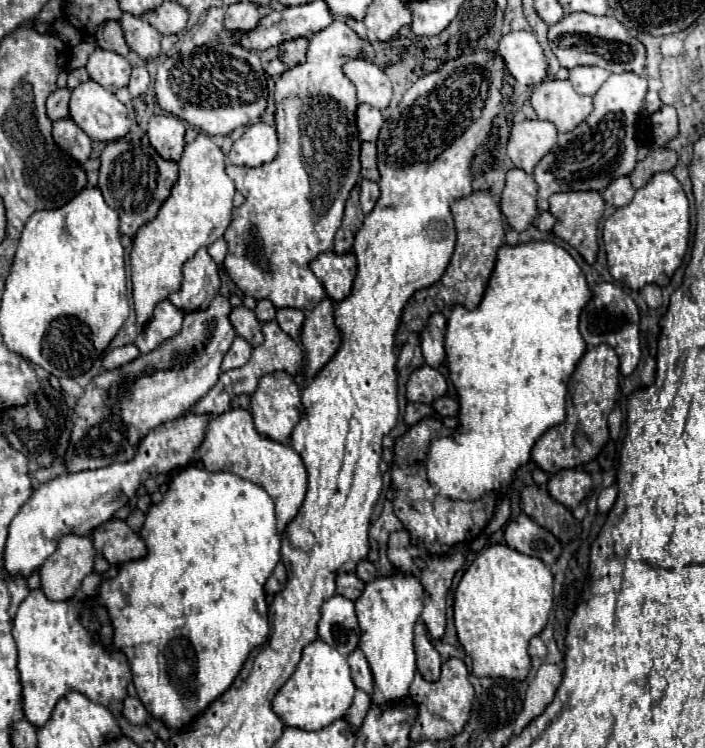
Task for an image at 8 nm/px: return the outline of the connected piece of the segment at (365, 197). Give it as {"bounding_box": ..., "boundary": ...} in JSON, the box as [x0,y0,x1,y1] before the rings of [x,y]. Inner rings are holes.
{"bounding_box":[359,179,381,213],"boundary":[[[363,179],[359,185],[361,185],[361,209],[363,209],[363,213],[371,213],[373,205],[377,203],[379,193],[381,193],[379,185],[375,181],[367,181],[367,179]]]}

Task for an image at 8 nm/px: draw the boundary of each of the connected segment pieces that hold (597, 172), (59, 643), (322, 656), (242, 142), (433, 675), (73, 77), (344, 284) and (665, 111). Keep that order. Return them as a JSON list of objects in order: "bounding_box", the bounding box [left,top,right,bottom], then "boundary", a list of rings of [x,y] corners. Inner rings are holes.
[{"bounding_box":[533,73,647,209],"boundary":[[[635,73],[611,75],[595,93],[593,113],[573,131],[559,135],[555,147],[537,163],[533,179],[539,185],[537,207],[549,209],[549,197],[561,191],[603,191],[613,179],[629,175],[637,163],[635,121],[647,93],[647,77]]]},{"bounding_box":[13,589,131,727],"boundary":[[[33,589],[25,601],[19,605],[17,617],[13,621],[13,637],[17,643],[17,671],[21,681],[21,707],[23,715],[29,723],[35,727],[41,727],[51,717],[51,711],[55,703],[69,691],[79,691],[91,701],[107,707],[113,711],[113,715],[119,715],[123,709],[123,699],[127,697],[127,685],[131,681],[131,669],[127,663],[125,653],[121,653],[117,647],[113,647],[113,625],[109,621],[109,613],[105,607],[95,605],[91,607],[91,617],[99,623],[99,639],[93,639],[93,635],[83,627],[81,621],[81,607],[75,599],[67,601],[49,601],[41,589]]]},{"bounding_box":[271,639,355,731],"boundary":[[[315,639],[311,645],[303,649],[303,657],[295,673],[287,679],[287,683],[273,697],[271,709],[289,727],[317,731],[341,719],[351,707],[353,695],[355,695],[355,685],[351,679],[347,657],[341,655],[331,645],[327,645],[325,641]]]},{"bounding_box":[227,123,277,167],"boundary":[[[255,123],[245,129],[245,133],[233,143],[227,159],[233,165],[245,167],[261,167],[275,159],[277,147],[277,133],[275,127],[267,123]]]},{"bounding_box":[415,623,441,681],"boundary":[[[423,623],[415,625],[415,655],[417,655],[417,669],[427,681],[437,681],[441,673],[441,655],[433,647],[427,629]]]},{"bounding_box":[67,67,89,89],"boundary":[[[79,67],[79,69],[73,69],[71,73],[69,73],[69,81],[67,81],[67,87],[69,89],[75,89],[79,83],[83,83],[83,81],[89,81],[89,73],[87,73],[87,69],[85,67]]]},{"bounding_box":[311,251,357,301],"boundary":[[[327,251],[311,261],[311,271],[321,279],[327,295],[333,301],[341,301],[351,293],[351,285],[357,273],[357,261],[351,251],[345,255]]]},{"bounding_box":[651,105,679,147],"boundary":[[[663,105],[659,111],[651,115],[651,125],[653,125],[653,139],[659,147],[665,147],[679,133],[677,113],[669,105]]]}]

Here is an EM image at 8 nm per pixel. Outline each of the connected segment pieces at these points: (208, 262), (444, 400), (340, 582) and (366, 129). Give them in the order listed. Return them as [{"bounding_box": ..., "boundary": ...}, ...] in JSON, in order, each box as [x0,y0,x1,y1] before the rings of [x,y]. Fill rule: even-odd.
[{"bounding_box":[169,247,219,311],"boundary":[[[201,247],[195,257],[185,261],[183,265],[183,281],[181,289],[169,295],[169,301],[181,311],[197,311],[207,309],[213,297],[219,291],[219,271],[217,263],[211,259],[205,247]]]},{"bounding_box":[433,397,459,417],"boundary":[[[441,397],[441,399],[437,399],[437,401],[433,403],[433,407],[435,407],[435,411],[437,411],[439,415],[445,415],[445,417],[451,417],[451,415],[457,415],[457,413],[459,413],[459,403],[453,401],[451,397]]]},{"bounding_box":[337,573,365,601],"boundary":[[[343,573],[337,577],[337,593],[351,601],[355,601],[361,595],[363,587],[365,587],[365,583],[355,573]]]},{"bounding_box":[357,103,383,141],"boundary":[[[361,103],[357,109],[357,127],[361,141],[377,141],[377,135],[383,125],[383,115],[379,109]]]}]

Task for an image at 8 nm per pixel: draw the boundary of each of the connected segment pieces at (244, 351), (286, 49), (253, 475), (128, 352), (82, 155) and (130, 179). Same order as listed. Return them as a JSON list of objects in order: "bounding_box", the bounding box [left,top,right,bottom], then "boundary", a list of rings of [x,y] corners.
[{"bounding_box":[223,337,251,371],"boundary":[[[235,337],[231,349],[223,357],[223,371],[237,369],[239,365],[245,365],[251,357],[251,345],[243,337]]]},{"bounding_box":[279,37,307,67],"boundary":[[[297,37],[297,39],[281,43],[279,59],[285,63],[285,67],[293,67],[293,65],[305,61],[305,53],[307,53],[307,39]]]},{"bounding_box":[199,407,307,533],"boundary":[[[237,407],[223,415],[213,417],[205,427],[205,437],[199,447],[199,457],[209,471],[231,471],[243,479],[249,479],[261,485],[275,501],[277,511],[277,529],[279,533],[299,511],[305,491],[307,491],[307,469],[301,457],[293,451],[291,445],[283,445],[261,435],[253,425],[251,411]]]},{"bounding_box":[103,343,139,369],"boundary":[[[131,343],[131,345],[123,345],[123,347],[117,347],[113,351],[107,351],[105,359],[103,359],[103,367],[105,369],[117,369],[119,365],[125,365],[125,363],[131,363],[135,357],[139,355],[139,349]]]},{"bounding_box":[53,117,91,163],"boundary":[[[63,117],[63,121],[53,123],[53,139],[79,163],[87,161],[91,153],[91,139],[83,133],[83,129],[79,129],[79,125],[75,125],[75,121],[71,121],[71,117]]]},{"bounding_box":[99,135,177,237],"boundary":[[[129,135],[119,141],[107,143],[101,153],[101,169],[99,169],[99,189],[111,205],[119,213],[119,229],[121,233],[135,237],[137,229],[149,223],[159,207],[171,193],[171,187],[177,181],[177,163],[159,157],[159,153],[151,147],[147,137]]]}]

